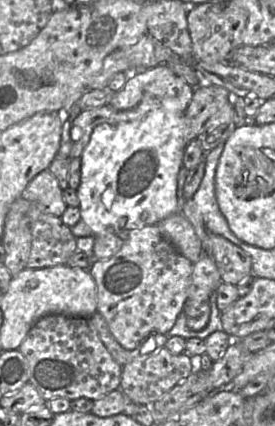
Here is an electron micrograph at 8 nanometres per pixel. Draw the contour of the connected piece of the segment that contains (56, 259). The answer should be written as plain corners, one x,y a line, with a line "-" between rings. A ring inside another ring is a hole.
32,204
28,210
28,224
32,235
27,268
40,269
66,265
77,251
76,239
61,217
43,212

